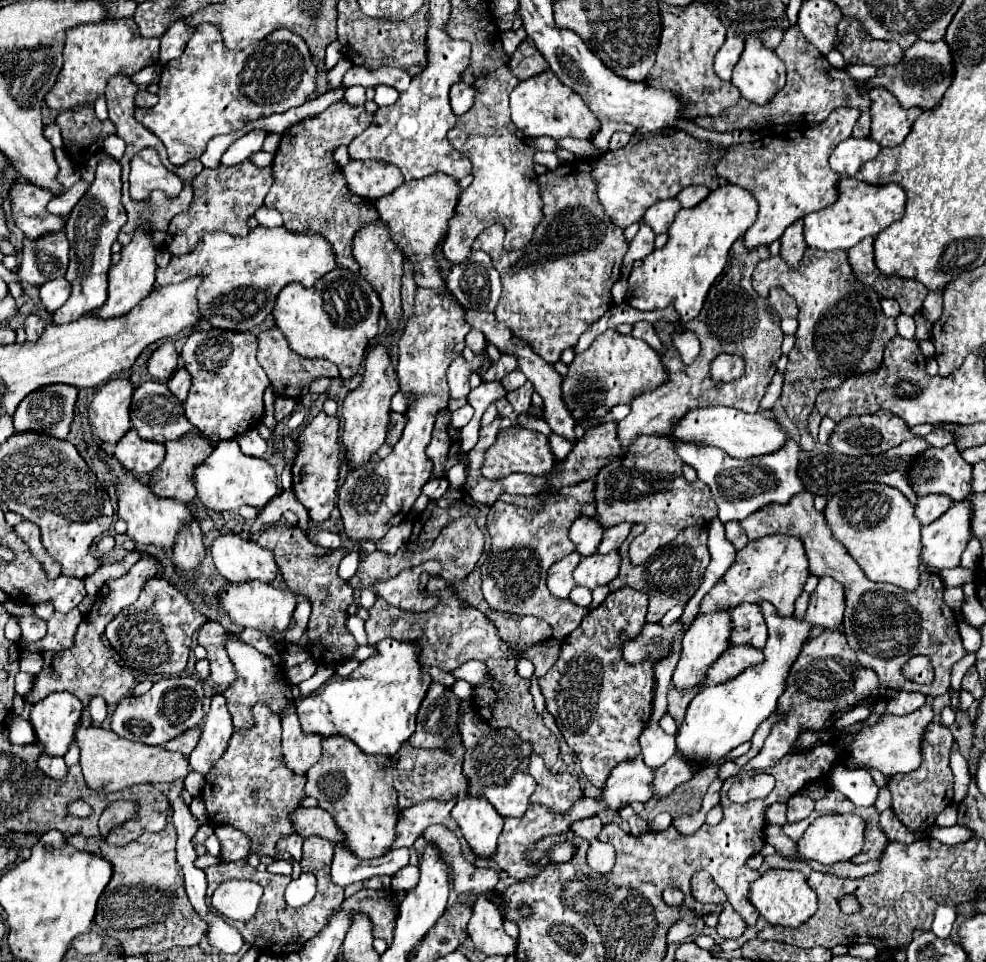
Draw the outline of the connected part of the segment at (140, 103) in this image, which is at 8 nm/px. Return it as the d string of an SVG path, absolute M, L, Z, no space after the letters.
M138 90L136 94L136 108L150 108L158 102L158 96L148 92L148 90Z

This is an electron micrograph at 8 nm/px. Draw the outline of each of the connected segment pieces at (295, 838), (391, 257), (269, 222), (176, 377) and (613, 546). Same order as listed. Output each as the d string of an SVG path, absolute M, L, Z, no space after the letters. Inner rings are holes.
M292 834L292 836L288 836L286 840L282 840L282 842L280 842L280 848L282 848L282 850L286 850L286 852L290 852L290 854L294 856L294 860L298 860L298 862L300 862L300 858L302 858L302 842L304 842L304 838L302 838L302 836Z
M376 220L374 224L368 224L368 226L360 226L360 230L356 232L356 238L354 238L354 258L362 266L360 274L378 292L378 296L382 300L382 310L384 310L384 314L388 318L388 324L396 330L398 322L400 322L400 316L402 316L402 306L400 306L400 278L404 274L404 268L402 268L404 256L402 256L400 250L396 250L396 244L392 242L386 226L380 220Z
M262 206L260 210L256 210L256 220L266 226L266 228L276 228L276 226L282 226L282 216L278 210L272 210L272 208L266 208Z
M184 368L176 370L176 372L172 374L172 378L168 380L168 388L170 388L170 392L172 392L178 400L182 400L182 402L184 402L184 400L186 400L186 396L188 396L190 384L192 384L190 374L188 374Z
M628 522L612 526L612 528L606 528L602 544L598 546L598 552L600 554L608 554L612 550L618 550L622 546L622 542L626 540L626 536L630 534L630 528L632 528L632 524L628 524Z

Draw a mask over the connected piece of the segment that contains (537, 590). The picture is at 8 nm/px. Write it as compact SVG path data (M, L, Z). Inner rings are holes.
M552 494L552 498L540 506L540 510L524 510L498 500L494 506L490 506L486 520L486 530L492 536L492 548L480 568L480 574L482 592L488 606L498 612L512 612L520 616L530 614L546 620L558 642L578 628L582 618L590 612L586 606L576 606L570 600L552 596L546 586L548 568L574 552L568 530L576 518L580 518L580 502L576 502L576 498L560 498L560 494Z

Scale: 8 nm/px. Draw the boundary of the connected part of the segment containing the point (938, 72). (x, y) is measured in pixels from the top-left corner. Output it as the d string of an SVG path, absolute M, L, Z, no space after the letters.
M944 40L938 42L916 42L914 46L910 46L908 50L904 50L904 58L900 64L896 66L884 66L878 70L878 76L864 82L868 88L874 86L884 86L888 88L900 102L902 108L912 108L918 106L922 110L930 110L934 108L944 92L948 90L950 82L952 82L952 56L950 56L950 48L946 46Z

